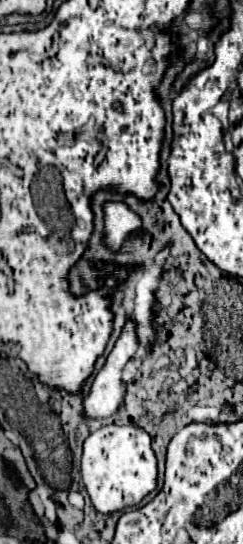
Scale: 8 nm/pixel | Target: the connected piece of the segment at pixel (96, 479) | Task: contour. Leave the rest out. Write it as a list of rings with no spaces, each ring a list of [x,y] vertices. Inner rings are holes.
[[[104,425],[98,431],[90,433],[84,441],[84,453],[82,453],[82,481],[86,485],[86,491],[92,499],[92,505],[98,513],[116,513],[126,507],[136,507],[146,495],[150,495],[158,485],[158,461],[154,455],[154,449],[150,445],[150,435],[138,427],[138,425]]]

